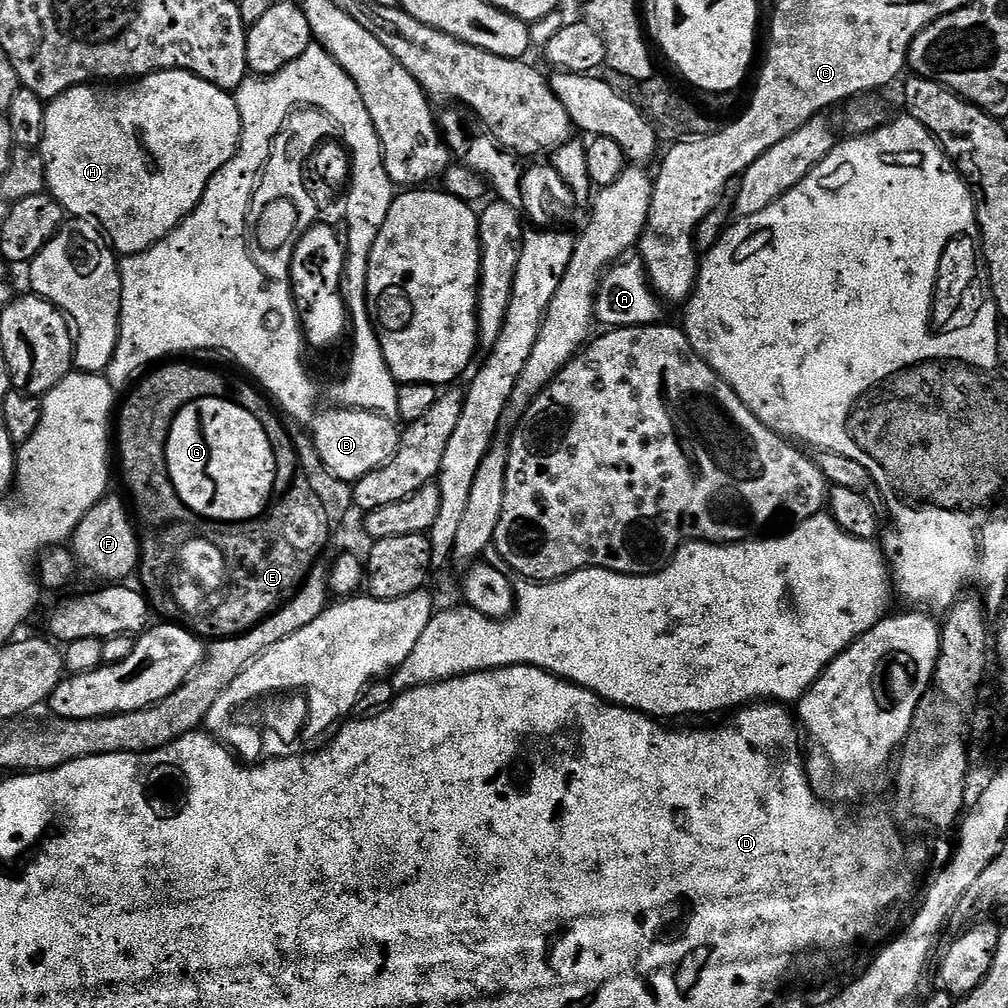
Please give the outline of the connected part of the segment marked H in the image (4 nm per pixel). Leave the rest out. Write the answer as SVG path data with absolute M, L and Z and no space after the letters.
M171 68L169 72L152 72L148 76L139 77L135 82L128 82L123 86L80 84L77 88L66 90L58 98L47 101L46 126L38 151L40 157L44 159L47 191L61 204L65 213L72 218L91 218L102 229L111 247L121 257L126 257L145 252L150 246L154 246L172 233L191 212L199 209L206 186L214 178L214 174L218 174L218 170L226 166L226 162L235 154L239 142L240 118L235 95L194 74Z

